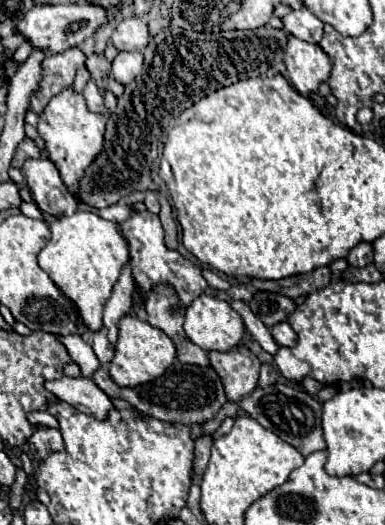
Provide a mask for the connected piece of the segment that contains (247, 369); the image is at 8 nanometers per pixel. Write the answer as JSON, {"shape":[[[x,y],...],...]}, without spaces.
{"shape":[[[245,346],[231,352],[209,352],[209,362],[219,374],[229,402],[239,402],[257,388],[261,364]]]}

